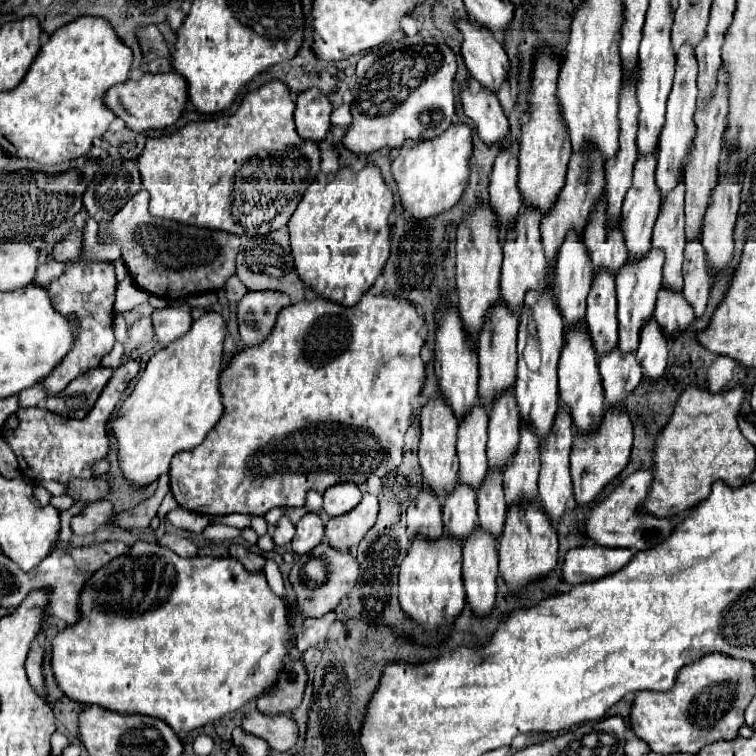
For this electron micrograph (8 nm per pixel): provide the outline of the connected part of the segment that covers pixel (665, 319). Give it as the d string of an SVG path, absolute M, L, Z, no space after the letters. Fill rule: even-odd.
M665 285L657 293L657 305L655 305L653 315L667 335L681 333L695 319L693 307L689 307L689 303L685 303L681 291L677 291L677 295L673 295L673 291L665 291Z

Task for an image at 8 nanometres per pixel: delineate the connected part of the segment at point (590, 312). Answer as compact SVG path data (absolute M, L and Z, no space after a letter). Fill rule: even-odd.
M601 271L601 275L593 279L585 319L597 351L609 351L617 345L615 277L609 277L607 271Z

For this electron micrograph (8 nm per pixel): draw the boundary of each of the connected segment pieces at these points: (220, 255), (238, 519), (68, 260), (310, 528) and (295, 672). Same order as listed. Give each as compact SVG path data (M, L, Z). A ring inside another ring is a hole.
M141 189L109 223L99 225L99 235L105 243L121 245L123 261L129 267L137 287L167 299L219 291L235 273L235 255L239 251L241 239L225 231L199 229L169 219L157 219L149 215L147 203L149 193Z
M230 514L226 516L211 516L212 524L225 524L239 529L245 529L251 526L249 515Z
M69 231L59 243L55 243L49 253L51 261L61 261L67 265L65 273L53 279L47 287L53 307L63 317L73 317L77 325L77 335L71 351L65 359L45 377L43 385L49 395L61 393L75 377L89 369L101 365L101 359L113 349L113 303L115 303L115 267L111 261L85 261L83 259L83 231Z
M307 513L299 523L297 523L297 533L291 541L293 553L295 555L305 555L313 547L317 547L323 539L323 521L315 513Z
M287 659L277 683L257 699L257 709L265 715L291 713L303 699L307 671L301 659Z

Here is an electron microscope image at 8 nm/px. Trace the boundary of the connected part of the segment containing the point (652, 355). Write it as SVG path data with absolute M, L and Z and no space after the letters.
M649 319L645 327L641 327L641 343L637 347L637 359L641 361L643 373L651 379L659 379L667 367L669 343L661 327L657 327L655 319Z

